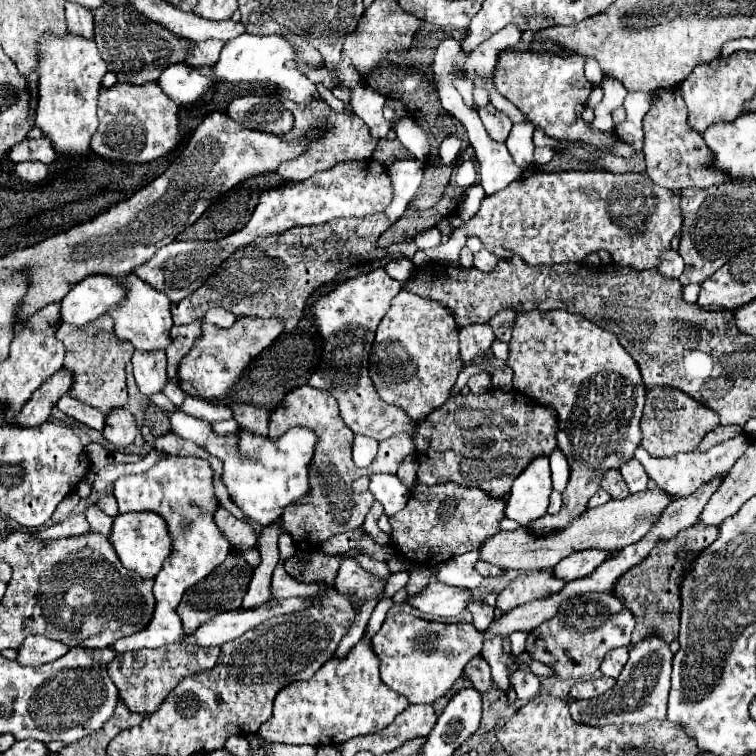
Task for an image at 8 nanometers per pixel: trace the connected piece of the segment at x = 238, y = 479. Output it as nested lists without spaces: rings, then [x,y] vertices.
[[[183,410],[167,416],[171,420],[173,434],[195,442],[223,462],[221,480],[231,500],[243,510],[247,518],[259,522],[261,526],[275,524],[283,516],[287,506],[309,496],[309,466],[313,462],[317,446],[317,434],[313,434],[313,430],[305,426],[295,426],[279,438],[267,438],[239,428],[233,434],[219,436],[209,422],[193,418]]]

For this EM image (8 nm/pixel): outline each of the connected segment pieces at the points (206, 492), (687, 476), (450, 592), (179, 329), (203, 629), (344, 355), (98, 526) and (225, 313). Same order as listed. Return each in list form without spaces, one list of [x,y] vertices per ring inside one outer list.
[[[165,454],[151,470],[143,474],[123,476],[115,482],[115,498],[119,502],[119,512],[157,512],[169,524],[171,536],[171,554],[163,562],[161,572],[155,576],[155,612],[145,630],[137,634],[119,638],[113,644],[115,652],[141,650],[141,648],[159,648],[165,644],[179,642],[183,632],[181,620],[175,612],[183,592],[211,574],[225,558],[231,554],[229,540],[221,534],[219,526],[213,520],[217,510],[217,498],[213,496],[213,470],[201,458],[181,458],[173,454]]]
[[[741,434],[741,436],[729,438],[713,448],[709,448],[707,452],[693,450],[693,452],[675,454],[671,458],[653,458],[643,448],[639,448],[635,458],[645,466],[649,478],[653,478],[659,488],[677,500],[677,498],[685,498],[685,496],[693,494],[693,490],[699,490],[701,486],[705,486],[705,482],[713,480],[715,476],[725,476],[729,472],[729,462],[735,462],[735,458],[739,458],[745,452],[745,448],[749,448],[749,446],[751,446],[751,438],[747,434]]]
[[[433,578],[431,584],[419,596],[407,598],[407,602],[411,606],[419,608],[421,612],[437,614],[437,616],[443,616],[443,618],[455,618],[463,610],[467,610],[467,604],[475,602],[475,598],[473,598],[469,588],[441,584]]]
[[[203,320],[171,328],[173,344],[165,350],[167,352],[167,376],[171,382],[177,382],[177,366],[179,366],[181,358],[185,354],[189,354],[189,350],[195,346],[197,338],[201,338],[201,326],[203,326]]]
[[[271,598],[269,602],[255,606],[255,608],[237,608],[225,614],[217,614],[217,618],[211,618],[209,622],[205,622],[205,626],[199,626],[193,634],[187,634],[181,642],[185,644],[195,644],[195,646],[223,646],[225,642],[231,642],[239,636],[243,636],[247,630],[259,626],[261,622],[279,616],[279,614],[287,614],[293,610],[303,610],[307,606],[311,606],[313,602],[309,602],[311,598],[289,598],[289,600],[277,600]]]
[[[377,268],[369,274],[361,274],[339,284],[331,294],[321,296],[313,306],[315,324],[325,340],[323,358],[317,372],[309,378],[309,384],[319,390],[329,390],[341,408],[343,422],[357,434],[371,436],[375,440],[387,440],[393,434],[415,434],[417,424],[399,406],[387,404],[377,394],[369,378],[369,350],[375,338],[377,324],[387,314],[393,296],[399,294],[399,282],[391,278],[385,268]]]
[[[89,502],[89,504],[87,504],[85,516],[87,516],[87,522],[91,524],[91,530],[93,530],[93,532],[99,532],[99,534],[103,534],[103,536],[109,536],[113,518],[111,518],[109,514],[105,514],[103,510],[97,510],[97,502]]]
[[[211,308],[207,314],[205,314],[205,322],[211,322],[219,328],[229,328],[233,326],[237,320],[237,316],[225,308]]]

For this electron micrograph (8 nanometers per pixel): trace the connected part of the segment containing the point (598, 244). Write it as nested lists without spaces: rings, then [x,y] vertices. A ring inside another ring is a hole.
[[[539,170],[531,178],[519,178],[511,182],[505,190],[485,196],[481,208],[473,218],[455,228],[447,242],[427,250],[425,254],[435,262],[459,266],[459,252],[465,246],[465,238],[477,236],[483,242],[483,246],[497,258],[501,258],[501,252],[507,250],[533,266],[581,262],[591,252],[607,250],[617,266],[633,266],[637,270],[645,270],[655,268],[657,258],[661,258],[661,250],[671,248],[673,236],[681,232],[681,220],[683,218],[679,210],[679,194],[653,184],[645,174]]]

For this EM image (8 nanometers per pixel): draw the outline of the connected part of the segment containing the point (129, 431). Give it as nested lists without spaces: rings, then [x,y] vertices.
[[[117,408],[117,410],[113,410],[113,412],[107,414],[103,436],[113,446],[125,448],[125,446],[133,444],[137,432],[139,432],[139,428],[135,424],[135,418],[125,408]]]

